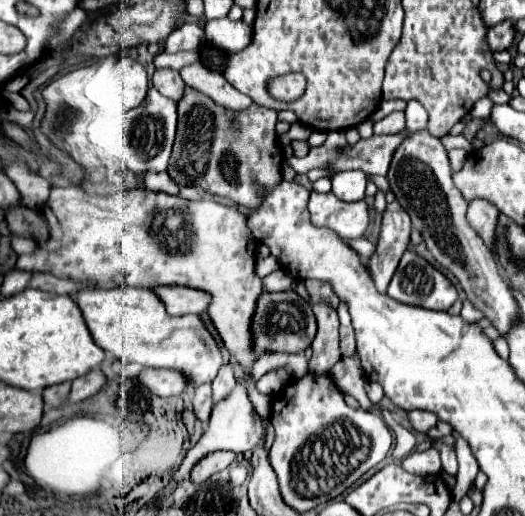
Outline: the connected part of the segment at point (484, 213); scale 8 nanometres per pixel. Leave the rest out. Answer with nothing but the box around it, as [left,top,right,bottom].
[466,199,498,247]

